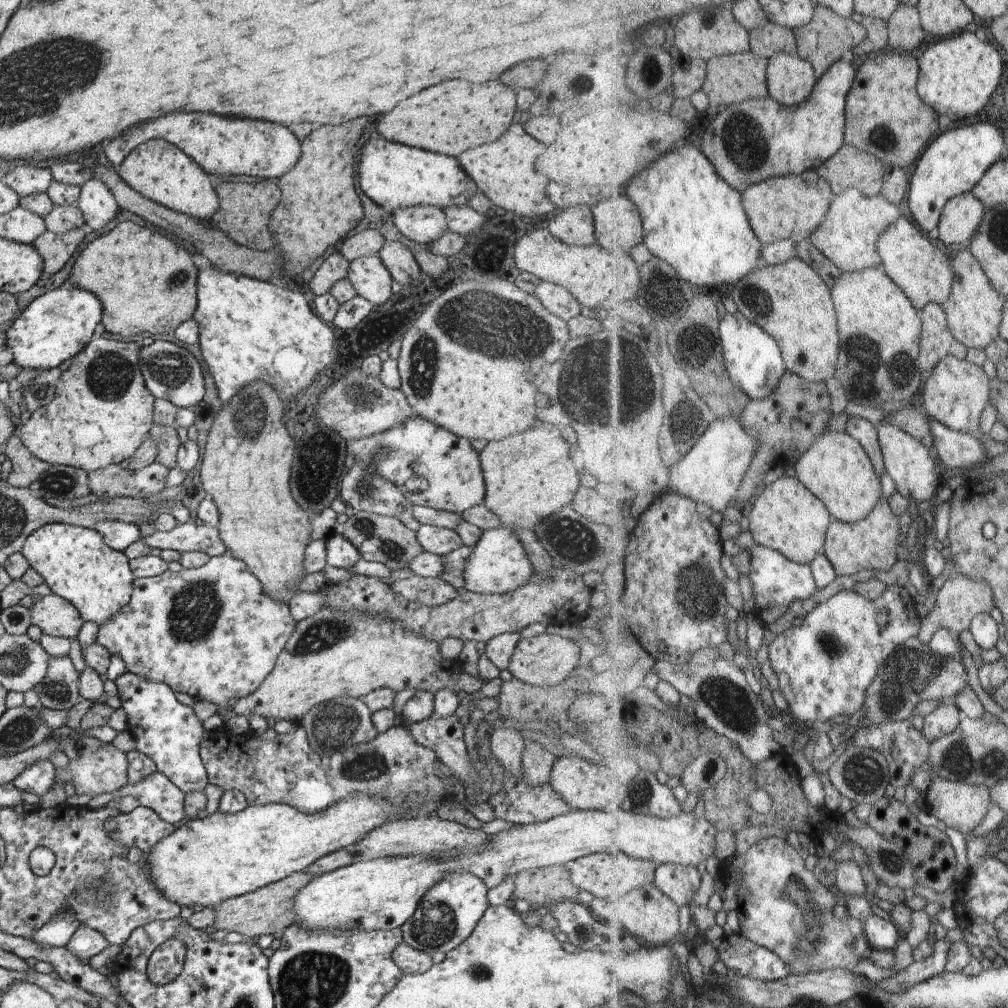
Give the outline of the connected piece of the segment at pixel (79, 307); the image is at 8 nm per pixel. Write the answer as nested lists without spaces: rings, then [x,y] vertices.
[[[73,285],[71,288],[56,287],[35,300],[20,312],[19,317],[6,332],[7,348],[12,350],[13,362],[23,368],[31,368],[42,372],[58,367],[65,360],[75,358],[94,338],[96,326],[101,323],[103,309],[98,298],[89,291]]]

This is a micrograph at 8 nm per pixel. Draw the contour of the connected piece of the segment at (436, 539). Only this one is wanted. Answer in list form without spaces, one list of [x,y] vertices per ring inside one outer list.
[[[420,525],[415,534],[417,542],[425,552],[438,556],[446,556],[449,552],[464,546],[460,534],[449,528]]]

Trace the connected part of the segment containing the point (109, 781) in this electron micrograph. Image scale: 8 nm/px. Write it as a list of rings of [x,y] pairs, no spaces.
[[[112,743],[80,754],[69,765],[56,768],[56,782],[70,782],[76,794],[102,794],[121,789],[128,782],[126,753]]]

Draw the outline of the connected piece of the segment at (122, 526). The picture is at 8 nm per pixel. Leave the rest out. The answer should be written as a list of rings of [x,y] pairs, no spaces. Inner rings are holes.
[[[106,520],[94,523],[92,528],[99,533],[104,544],[114,551],[125,552],[141,538],[139,527],[133,523]]]

